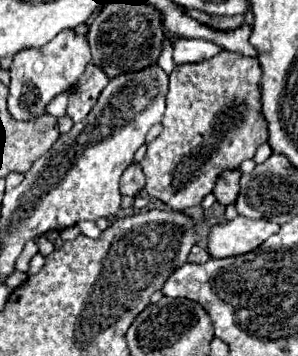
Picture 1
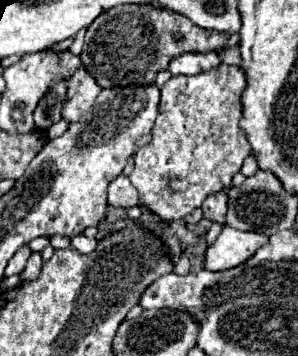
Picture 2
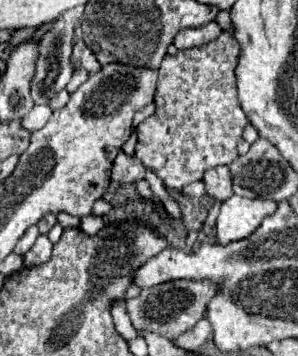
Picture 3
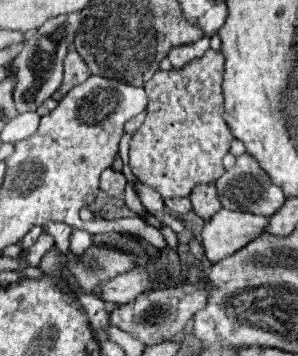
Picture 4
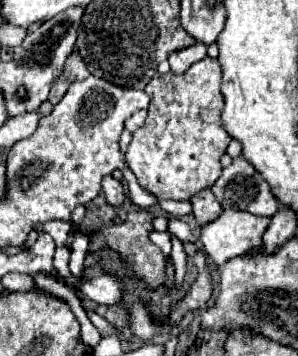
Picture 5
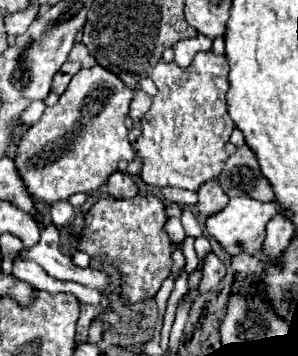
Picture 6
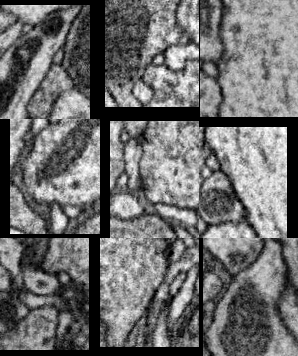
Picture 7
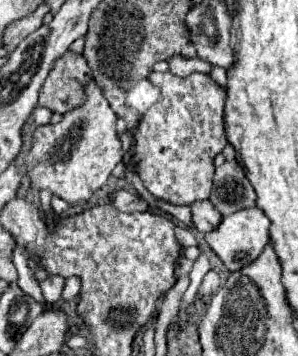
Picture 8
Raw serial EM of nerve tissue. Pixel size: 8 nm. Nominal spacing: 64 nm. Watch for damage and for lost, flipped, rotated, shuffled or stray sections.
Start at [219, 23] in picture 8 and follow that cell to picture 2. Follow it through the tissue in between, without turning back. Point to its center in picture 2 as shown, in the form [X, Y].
[220, 12]

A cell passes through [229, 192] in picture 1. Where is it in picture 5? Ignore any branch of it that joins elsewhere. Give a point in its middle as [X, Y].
[206, 209]

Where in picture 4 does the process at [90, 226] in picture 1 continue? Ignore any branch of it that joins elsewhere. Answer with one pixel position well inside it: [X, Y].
[80, 240]

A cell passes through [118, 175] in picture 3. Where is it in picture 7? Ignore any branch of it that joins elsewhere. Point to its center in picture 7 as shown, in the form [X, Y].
[126, 206]

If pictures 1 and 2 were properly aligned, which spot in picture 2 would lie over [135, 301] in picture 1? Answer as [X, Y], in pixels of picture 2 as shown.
[121, 309]

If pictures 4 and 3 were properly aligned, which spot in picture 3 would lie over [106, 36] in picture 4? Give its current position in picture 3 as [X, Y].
[113, 27]

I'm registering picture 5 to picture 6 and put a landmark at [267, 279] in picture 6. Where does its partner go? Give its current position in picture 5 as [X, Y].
[261, 291]

